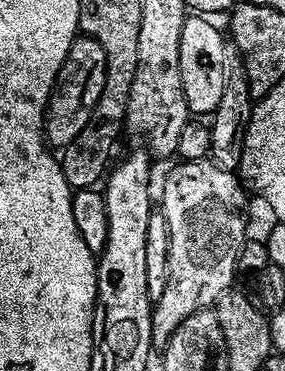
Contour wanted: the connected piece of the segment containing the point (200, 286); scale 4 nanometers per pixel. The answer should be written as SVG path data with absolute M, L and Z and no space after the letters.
M211 158L185 160L177 165L164 180L164 193L158 196L158 210L168 223L170 250L166 290L162 290L162 298L155 300L152 310L152 347L156 350L167 347L174 330L178 330L178 326L182 326L190 314L203 308L212 308L220 295L233 287L232 279L238 276L236 263L240 248L249 235L248 220L244 217L244 207L248 204L244 197L246 188L235 171L223 169Z

